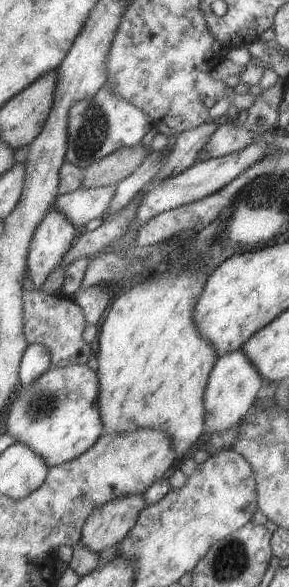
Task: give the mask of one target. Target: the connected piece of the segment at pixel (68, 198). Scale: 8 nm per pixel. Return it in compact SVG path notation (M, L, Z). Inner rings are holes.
M115 186L80 188L71 193L57 195L53 206L61 212L73 226L79 228L99 218L109 207Z

